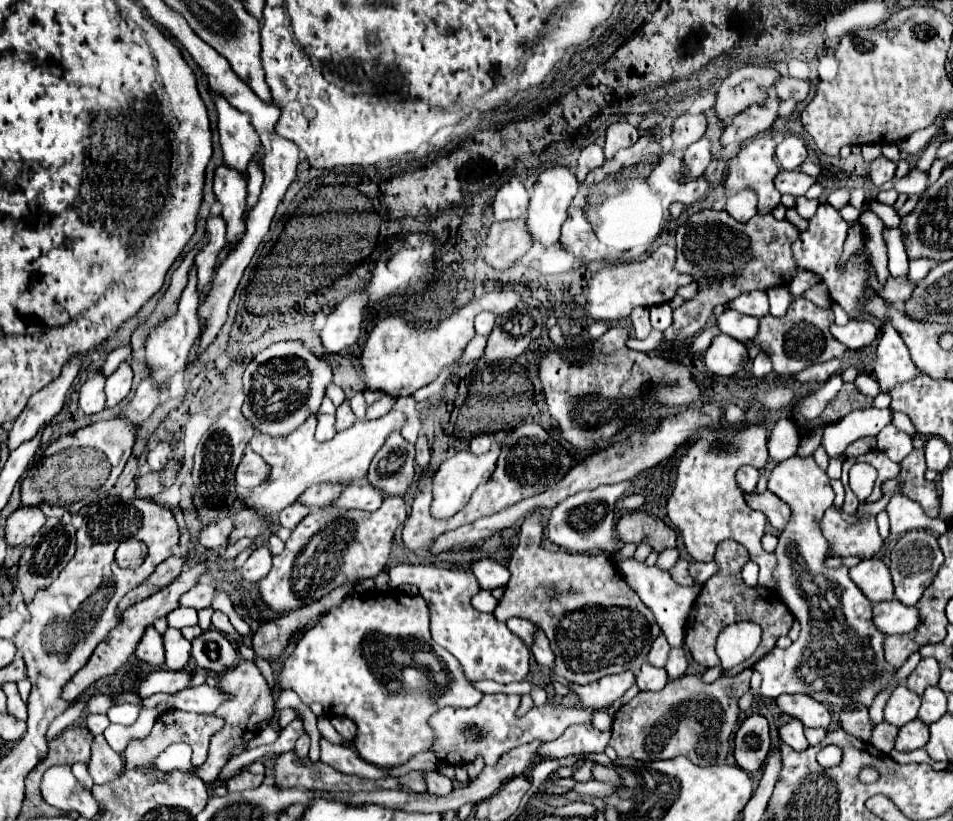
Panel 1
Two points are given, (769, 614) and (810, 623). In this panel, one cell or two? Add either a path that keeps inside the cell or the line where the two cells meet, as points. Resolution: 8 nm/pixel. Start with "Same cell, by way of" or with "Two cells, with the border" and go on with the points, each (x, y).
Two cells, with the border (777, 590), (779, 591), (784, 603), (786, 603), (786, 607), (788, 607), (788, 609), (793, 613), (793, 616), (796, 619)

